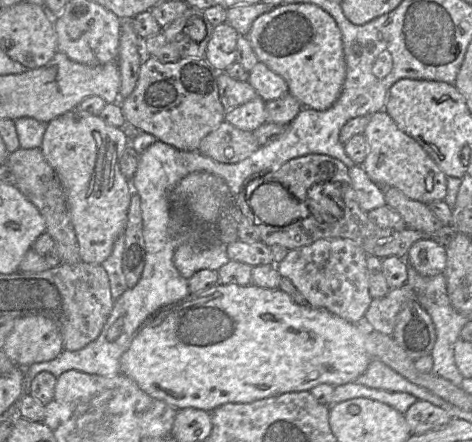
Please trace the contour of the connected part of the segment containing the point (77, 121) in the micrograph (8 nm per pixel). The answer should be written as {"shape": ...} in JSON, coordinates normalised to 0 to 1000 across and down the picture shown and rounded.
{"shape":[[[155,247],[100,278],[85,339],[114,382],[136,428],[150,502],[163,536],[172,588],[214,600],[269,507],[280,423],[254,387],[254,360],[275,317],[258,290],[227,281],[212,262]]]}

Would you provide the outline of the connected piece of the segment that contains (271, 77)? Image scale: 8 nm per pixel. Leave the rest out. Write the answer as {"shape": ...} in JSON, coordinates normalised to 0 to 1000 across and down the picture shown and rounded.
{"shape":[[[551,138],[528,161],[525,188],[561,231],[589,224],[610,210],[604,181]]]}

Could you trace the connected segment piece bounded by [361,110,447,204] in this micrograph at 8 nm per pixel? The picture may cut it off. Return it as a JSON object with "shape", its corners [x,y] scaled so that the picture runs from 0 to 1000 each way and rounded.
{"shape":[[[814,249],[782,262],[769,305],[780,324],[782,344],[765,378],[790,412],[807,425],[835,423],[862,448],[900,462],[943,450],[947,398],[892,328],[847,294]]]}

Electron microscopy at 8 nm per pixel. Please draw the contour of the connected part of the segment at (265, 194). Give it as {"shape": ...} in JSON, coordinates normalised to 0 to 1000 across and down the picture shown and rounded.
{"shape":[[[587,414],[549,421],[528,441],[525,464],[557,505],[600,514],[633,495],[633,464]]]}

